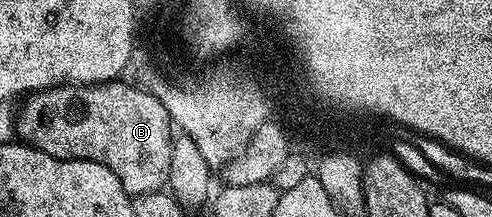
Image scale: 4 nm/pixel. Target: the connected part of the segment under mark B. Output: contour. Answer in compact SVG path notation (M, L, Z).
M111 81L109 84L56 84L52 88L47 88L44 92L36 92L25 97L22 109L16 112L16 136L21 143L30 144L33 148L38 148L44 154L52 154L52 158L61 160L91 160L100 162L100 166L108 166L118 178L126 193L132 198L140 194L163 191L168 183L169 170L171 168L172 147L174 139L173 121L165 109L164 104L154 96L151 91L144 92L140 88L124 84L124 81Z

